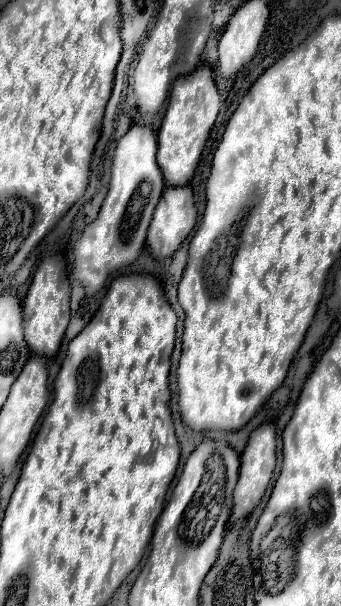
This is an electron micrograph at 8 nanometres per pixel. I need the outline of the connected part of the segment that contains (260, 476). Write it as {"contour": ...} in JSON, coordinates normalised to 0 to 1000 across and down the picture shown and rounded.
{"contour":[[[768,700],[733,716],[727,733],[721,733],[721,739],[704,752],[704,762],[710,766],[704,766],[698,799],[692,799],[692,809],[686,809],[686,838],[680,838],[674,861],[721,855],[751,838],[751,832],[762,828],[762,822],[780,812],[780,802],[786,802],[786,795],[798,789],[798,779],[804,779],[804,769],[809,769],[809,713],[804,713],[804,700]]]}

